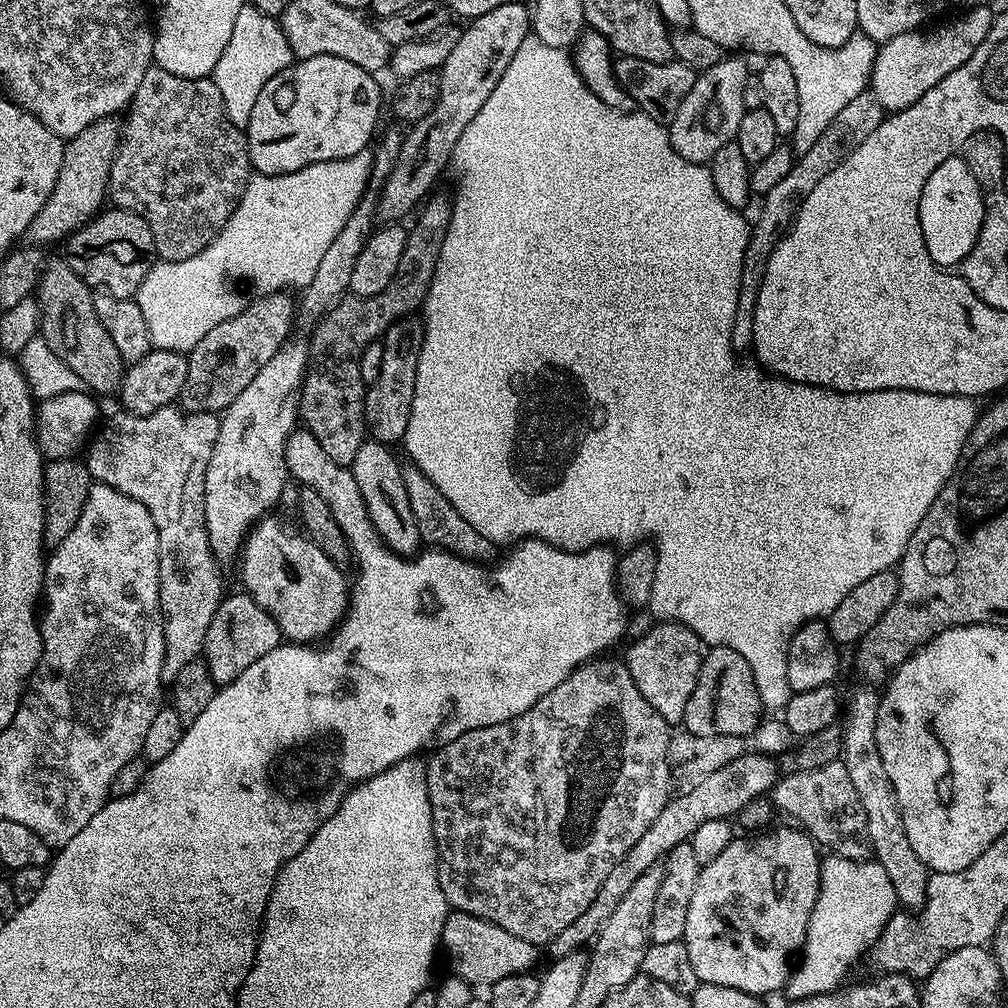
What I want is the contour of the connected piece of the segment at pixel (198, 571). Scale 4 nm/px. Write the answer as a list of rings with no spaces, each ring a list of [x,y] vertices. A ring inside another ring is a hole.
[[[179,406],[159,408],[154,410],[154,414],[145,416],[136,416],[123,410],[117,412],[117,416],[110,417],[108,425],[100,433],[96,432],[91,437],[86,448],[86,463],[93,481],[117,488],[122,494],[142,502],[142,506],[150,510],[150,518],[154,518],[154,526],[158,530],[160,614],[164,621],[162,681],[171,682],[176,679],[182,666],[203,653],[206,630],[210,630],[210,618],[214,618],[214,610],[218,610],[222,599],[221,565],[212,552],[204,517],[206,466],[218,438],[220,416],[214,412],[185,412]]]

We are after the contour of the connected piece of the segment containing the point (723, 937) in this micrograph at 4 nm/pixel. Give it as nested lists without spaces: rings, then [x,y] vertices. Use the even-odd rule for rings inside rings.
[[[793,827],[794,829],[775,828],[761,831],[759,834],[745,835],[743,837],[745,840],[733,838],[730,846],[726,846],[726,850],[722,850],[722,854],[718,854],[718,858],[714,858],[714,862],[701,867],[698,886],[694,886],[694,898],[690,898],[690,910],[686,910],[686,930],[684,931],[683,941],[686,950],[690,954],[690,962],[694,966],[694,974],[698,974],[698,978],[702,984],[734,986],[734,990],[742,990],[743,992],[750,993],[751,996],[758,997],[763,997],[765,995],[764,992],[776,992],[779,988],[781,991],[787,985],[790,975],[790,963],[788,964],[788,959],[792,955],[795,957],[803,949],[806,930],[810,922],[810,914],[814,910],[814,902],[820,893],[822,856],[819,856],[821,853],[818,851],[812,837],[803,831],[797,830],[795,827]]]

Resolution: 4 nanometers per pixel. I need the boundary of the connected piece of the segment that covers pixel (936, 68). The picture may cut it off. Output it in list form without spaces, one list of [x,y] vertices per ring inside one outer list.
[[[987,6],[969,8],[957,18],[953,24],[945,28],[936,28],[933,32],[917,30],[898,34],[894,38],[883,41],[876,49],[876,61],[872,66],[870,77],[870,91],[884,108],[885,113],[900,112],[903,108],[910,107],[926,90],[938,86],[946,74],[958,70],[958,66],[965,64],[982,46],[986,34],[990,34],[994,12]]]

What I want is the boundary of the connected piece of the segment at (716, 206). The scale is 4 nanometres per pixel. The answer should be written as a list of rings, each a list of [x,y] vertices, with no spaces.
[[[532,38],[516,51],[510,66],[506,66],[498,86],[494,86],[490,98],[486,98],[482,110],[478,110],[470,126],[462,130],[452,151],[450,168],[460,175],[460,181],[456,184],[456,196],[454,195],[452,200],[452,221],[442,242],[438,266],[434,270],[432,284],[428,287],[428,297],[424,299],[422,305],[424,341],[418,354],[418,378],[414,386],[414,406],[410,410],[410,426],[406,426],[406,434],[402,441],[402,448],[408,451],[407,459],[418,465],[422,474],[426,474],[426,478],[430,478],[430,482],[434,482],[434,486],[442,490],[450,506],[454,506],[454,510],[458,510],[458,514],[462,514],[462,518],[466,518],[466,522],[470,522],[470,526],[474,526],[478,534],[491,540],[493,545],[508,543],[511,545],[513,542],[535,538],[545,540],[547,544],[555,544],[557,548],[583,550],[593,546],[617,546],[616,544],[631,546],[645,538],[654,542],[656,573],[652,593],[648,599],[650,612],[661,621],[676,620],[679,624],[690,626],[690,630],[694,630],[694,634],[700,637],[705,645],[738,650],[738,654],[742,654],[742,658],[750,662],[761,705],[765,709],[772,707],[776,707],[776,710],[783,709],[784,703],[793,693],[786,678],[788,644],[793,634],[808,620],[827,618],[838,606],[838,602],[842,602],[842,598],[846,598],[846,594],[850,594],[850,590],[854,590],[858,582],[866,582],[870,574],[886,572],[899,565],[900,557],[903,556],[904,548],[910,542],[918,522],[922,522],[926,510],[930,510],[934,498],[952,479],[961,463],[960,451],[963,450],[964,443],[967,442],[968,435],[976,424],[977,401],[971,396],[939,396],[933,392],[914,390],[835,392],[832,388],[819,388],[817,384],[796,384],[793,380],[782,380],[775,374],[765,372],[755,363],[736,364],[737,357],[732,347],[732,323],[736,317],[740,297],[740,279],[750,235],[749,221],[744,221],[737,209],[722,202],[718,190],[714,190],[714,178],[708,164],[695,164],[677,154],[671,136],[650,117],[643,114],[621,114],[604,105],[584,84],[583,78],[576,70],[573,57],[563,48],[555,49],[554,46],[546,46]]]

